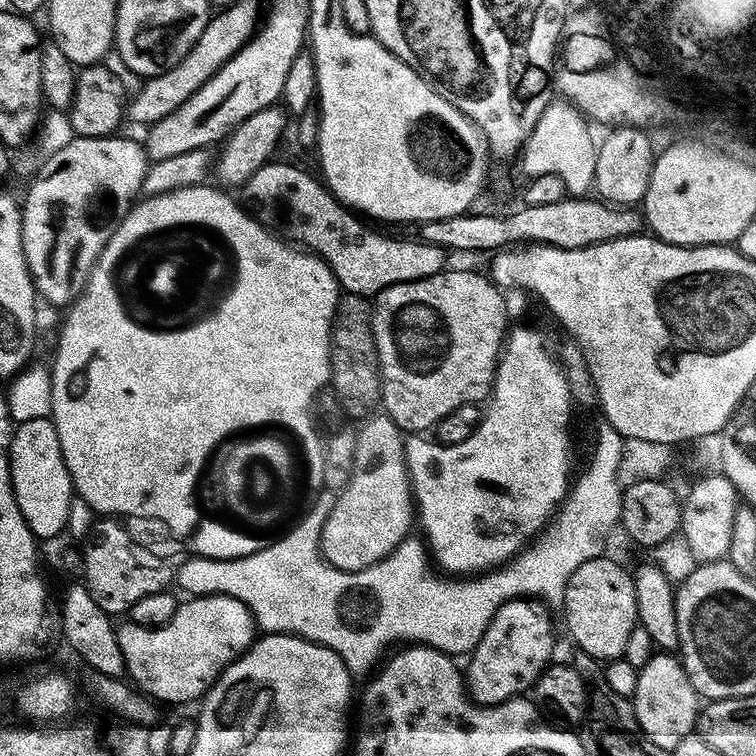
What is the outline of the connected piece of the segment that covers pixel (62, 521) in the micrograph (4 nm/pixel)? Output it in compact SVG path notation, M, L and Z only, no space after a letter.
M34 418L34 422L16 424L8 447L8 469L12 475L14 498L26 526L37 541L52 540L68 524L72 512L74 489L66 462L62 458L62 446L58 442L58 430L49 418Z

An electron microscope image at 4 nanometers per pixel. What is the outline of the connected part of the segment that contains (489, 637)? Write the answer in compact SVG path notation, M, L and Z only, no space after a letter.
M535 598L507 600L496 611L490 626L470 653L472 661L468 664L468 672L466 668L466 691L475 703L481 706L501 704L504 700L519 697L531 689L537 678L540 677L540 673L548 667L553 659L552 620L548 615L550 615L549 609Z

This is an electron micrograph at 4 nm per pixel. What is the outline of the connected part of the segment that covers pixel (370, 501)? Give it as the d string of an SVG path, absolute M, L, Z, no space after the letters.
M373 414L359 425L354 446L352 473L346 486L339 489L334 506L322 526L320 554L336 568L357 572L384 560L414 528L414 501L412 486L408 483L408 467L404 465L404 442L400 428L386 414Z

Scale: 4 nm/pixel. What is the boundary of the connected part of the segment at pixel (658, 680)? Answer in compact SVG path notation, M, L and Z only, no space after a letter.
M654 654L650 658L650 662L646 662L646 666L639 669L636 689L630 699L642 730L650 738L650 742L654 742L654 746L662 746L670 750L674 746L678 746L678 742L682 742L682 738L686 738L686 734L696 731L696 719L700 717L702 700L696 695L683 664L675 655Z

